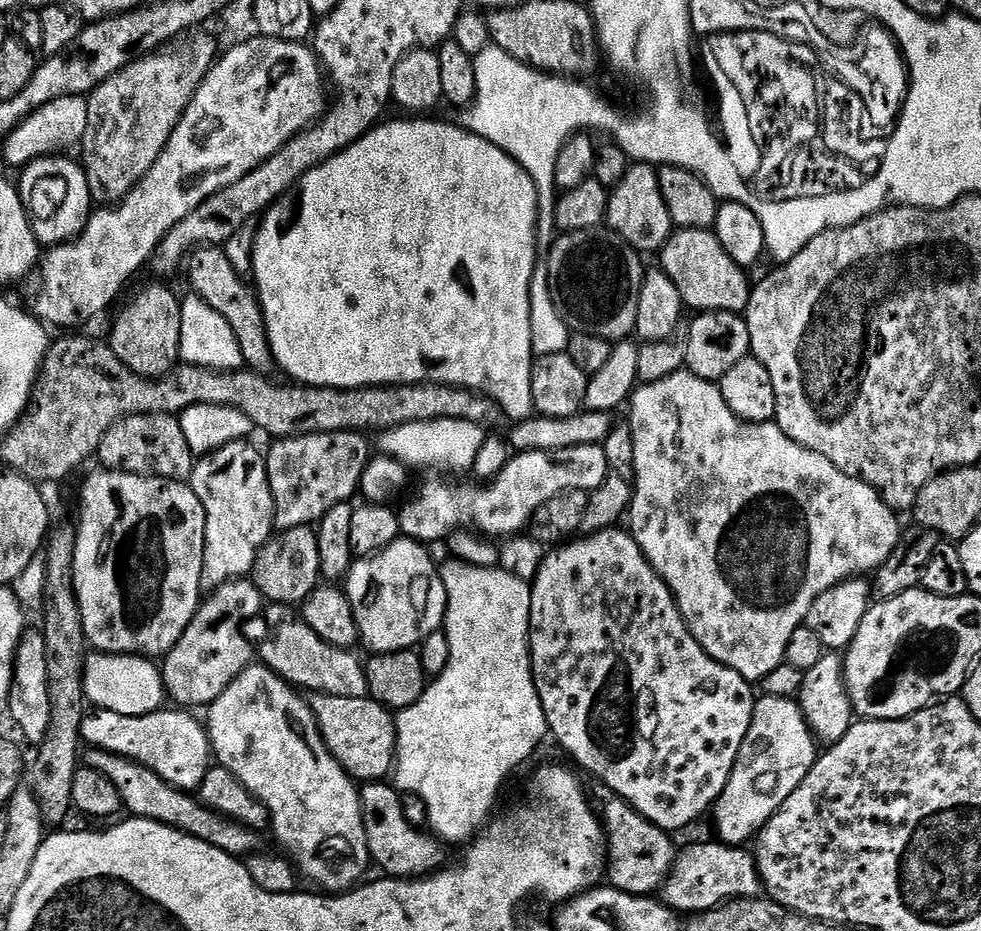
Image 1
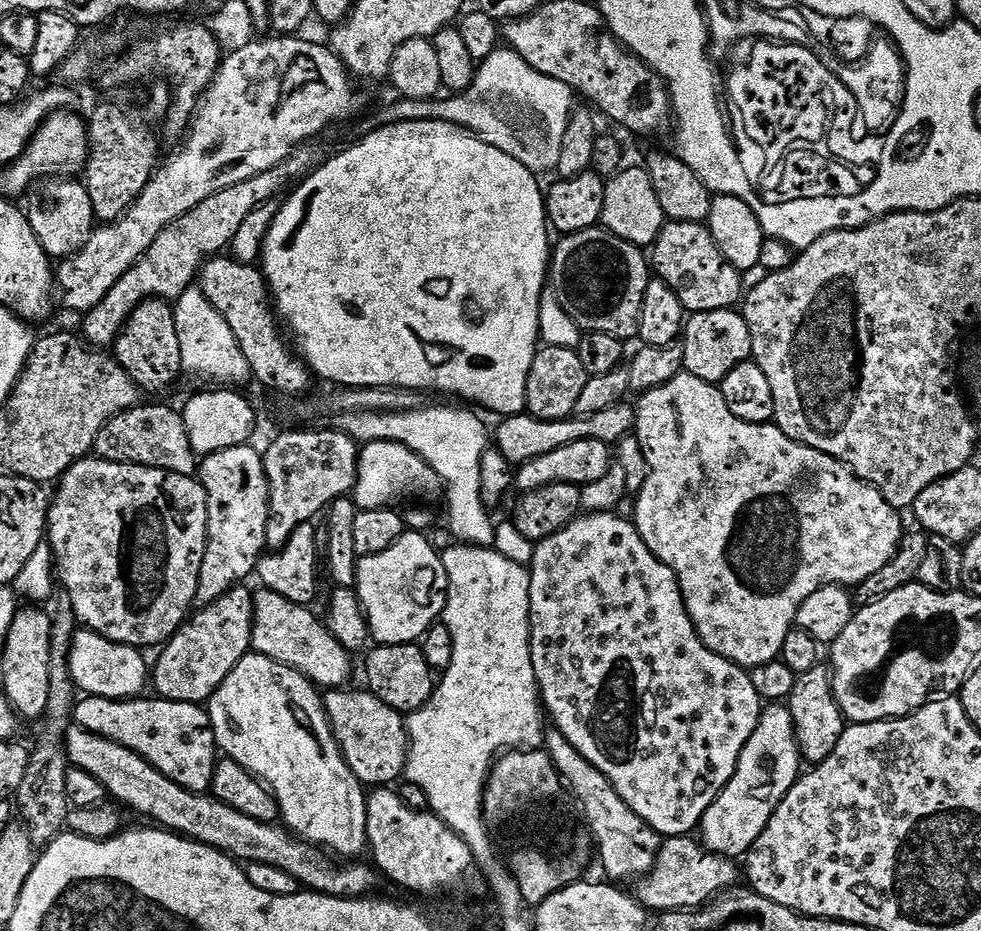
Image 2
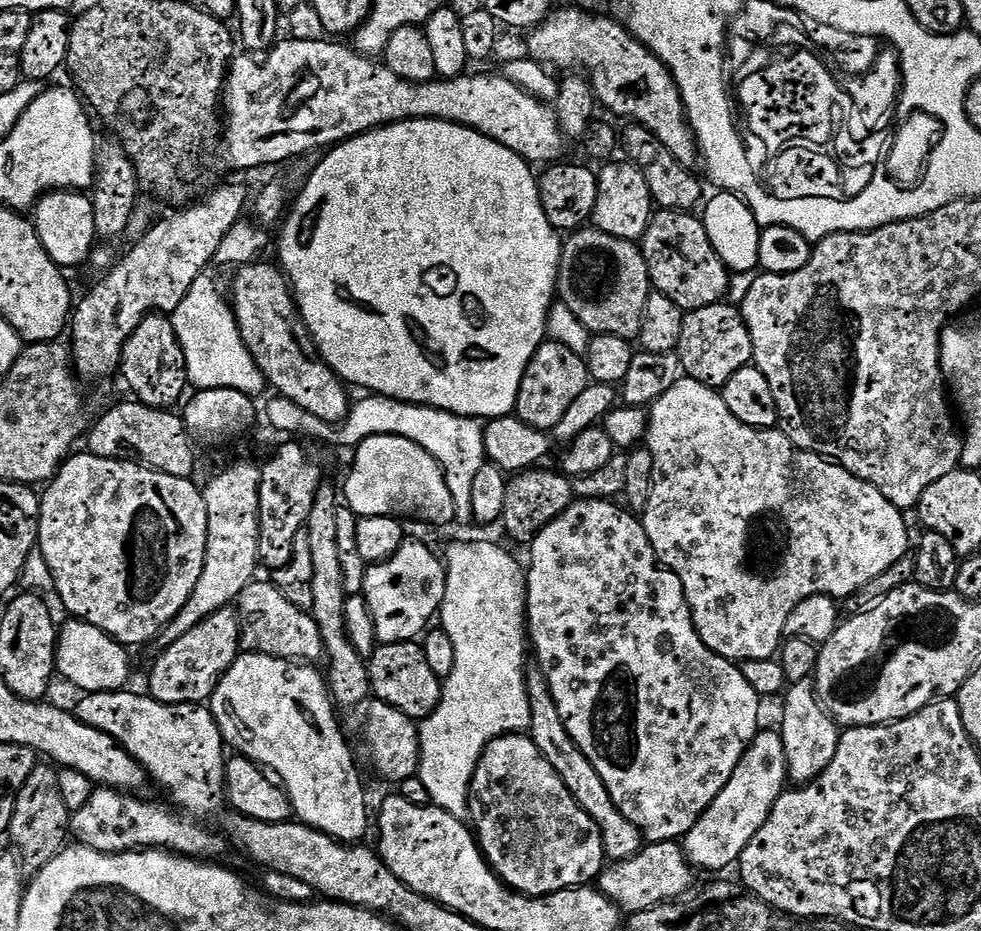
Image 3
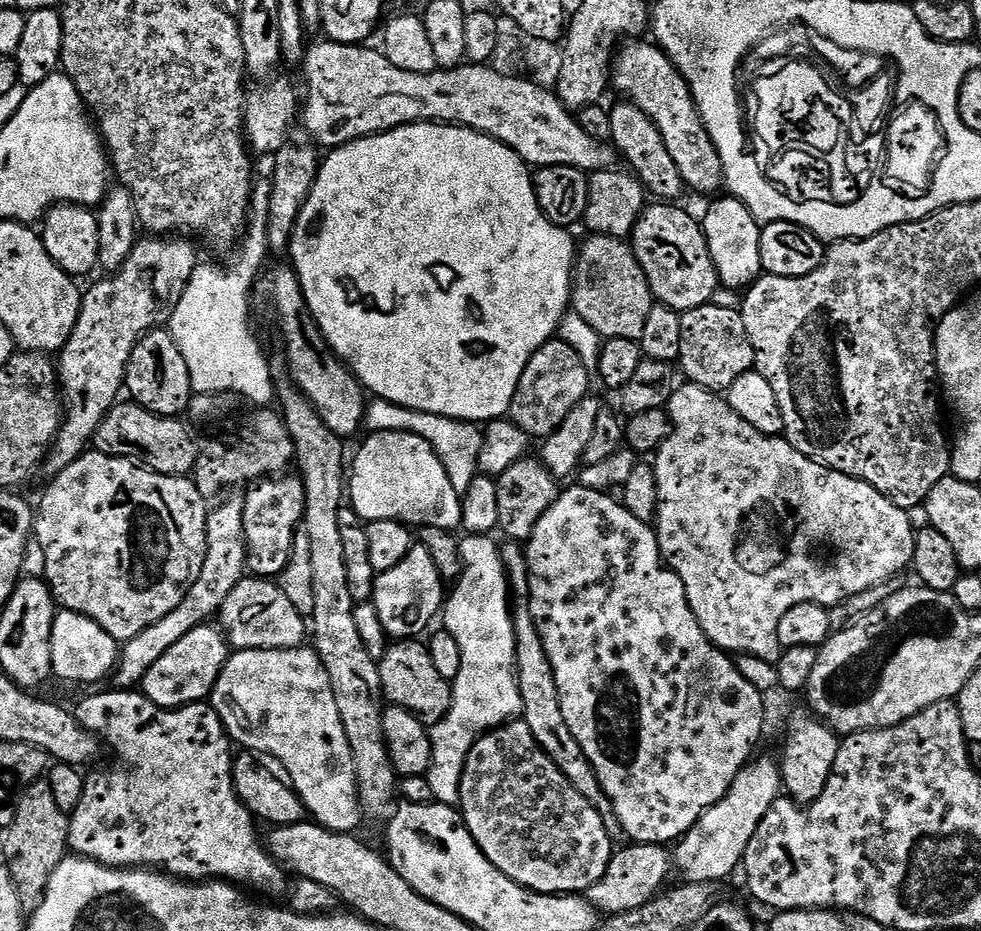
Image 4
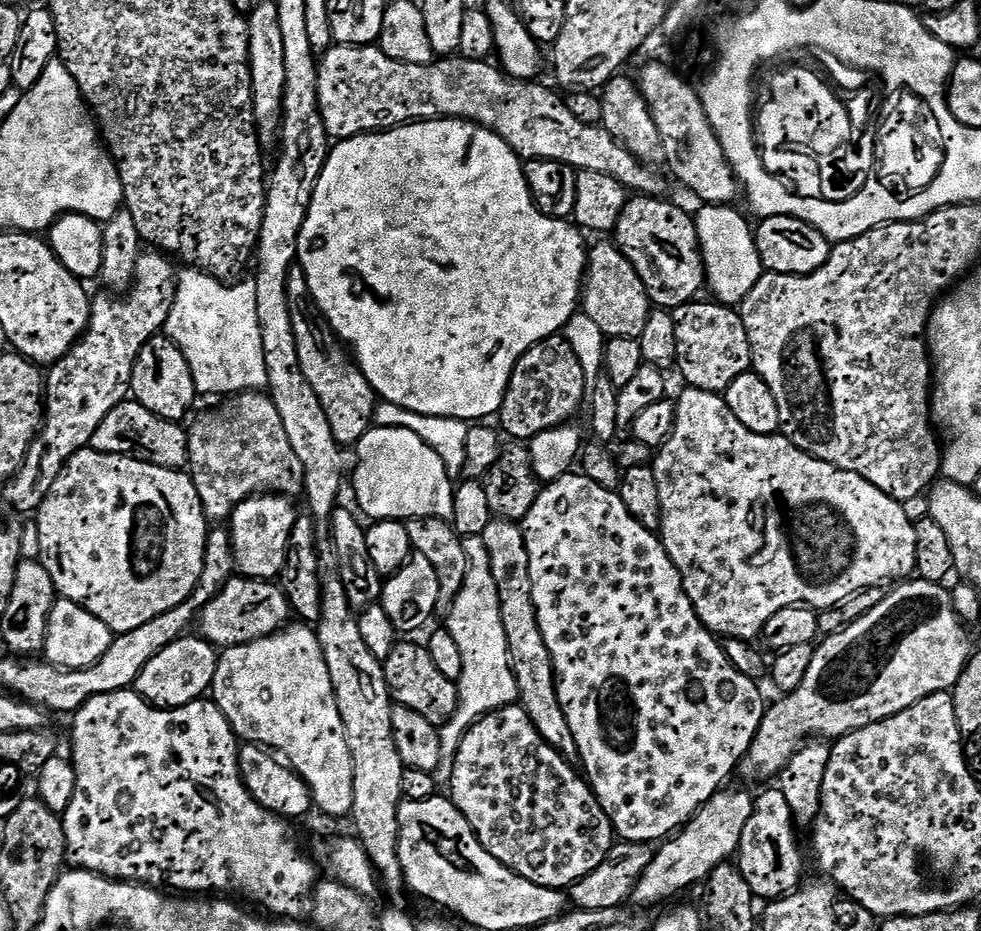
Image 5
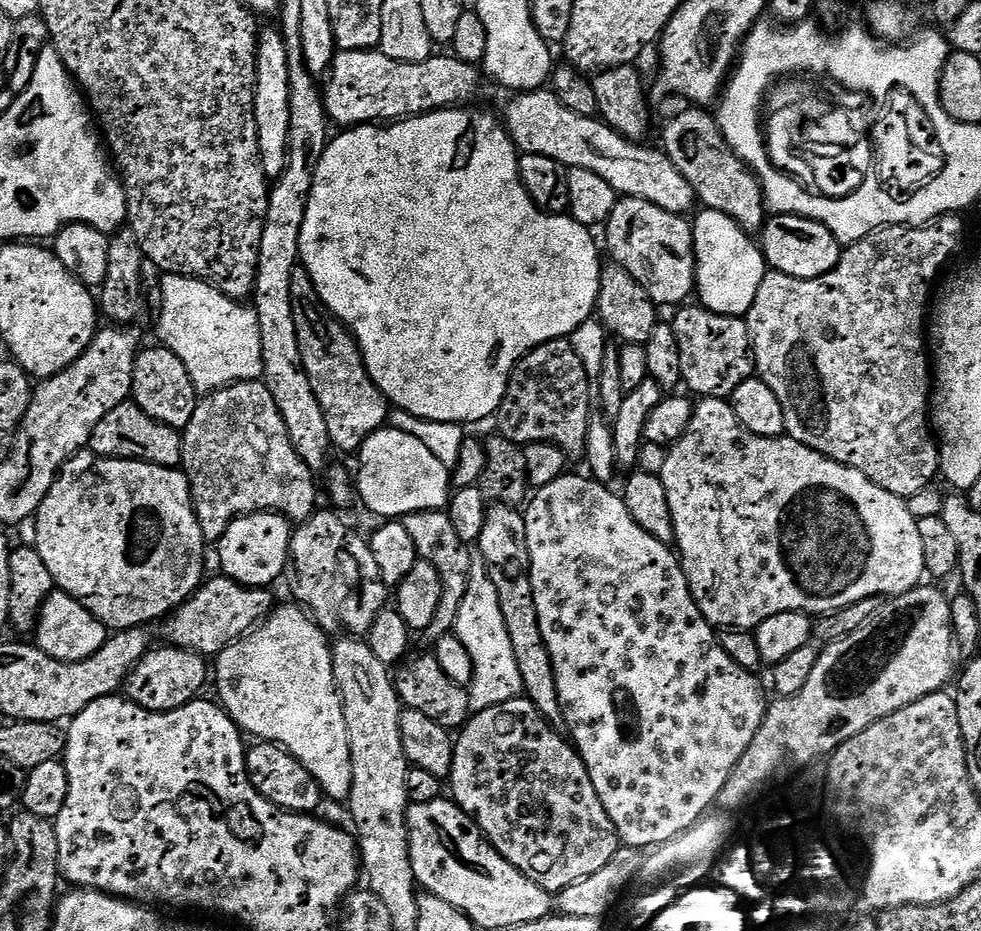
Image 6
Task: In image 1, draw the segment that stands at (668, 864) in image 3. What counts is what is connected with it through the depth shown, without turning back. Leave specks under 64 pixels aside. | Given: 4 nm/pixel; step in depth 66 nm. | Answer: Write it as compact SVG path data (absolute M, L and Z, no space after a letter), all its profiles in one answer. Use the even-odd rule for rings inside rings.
M719 842L713 844L696 844L693 848L677 851L672 871L664 882L662 903L667 908L681 914L699 914L709 912L711 908L719 908L729 900L751 900L759 897L762 892L760 871L756 869L756 857L751 851L740 846L727 846Z

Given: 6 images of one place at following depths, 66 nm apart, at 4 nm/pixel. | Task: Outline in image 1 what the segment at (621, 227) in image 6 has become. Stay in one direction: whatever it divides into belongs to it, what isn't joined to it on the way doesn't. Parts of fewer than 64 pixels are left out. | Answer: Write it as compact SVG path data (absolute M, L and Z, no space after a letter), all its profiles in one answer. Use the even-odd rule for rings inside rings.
M681 228L673 231L672 237L665 242L658 253L658 267L667 274L670 282L682 294L685 309L702 312L734 312L743 313L748 306L750 291L749 273L740 268L730 254L718 242L715 231L703 228L690 230Z

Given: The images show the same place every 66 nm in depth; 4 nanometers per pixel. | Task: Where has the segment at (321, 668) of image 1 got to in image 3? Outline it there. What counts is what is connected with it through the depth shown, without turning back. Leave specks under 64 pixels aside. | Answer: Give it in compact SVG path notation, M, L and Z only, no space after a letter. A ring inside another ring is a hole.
M275 583L248 584L234 601L234 611L240 618L240 634L244 652L261 652L280 660L316 662L324 656L322 634L314 622L311 611L294 606L276 589Z

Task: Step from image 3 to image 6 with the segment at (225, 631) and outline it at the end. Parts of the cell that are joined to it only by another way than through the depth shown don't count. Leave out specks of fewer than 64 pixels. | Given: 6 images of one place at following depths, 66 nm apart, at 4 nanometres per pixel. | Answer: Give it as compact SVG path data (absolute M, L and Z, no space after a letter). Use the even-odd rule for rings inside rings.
M171 646L153 647L142 659L133 666L126 681L126 695L138 706L151 712L169 712L181 708L191 700L197 699L204 688L204 683L209 683L210 668L206 665L205 657L199 652L191 652L185 648Z

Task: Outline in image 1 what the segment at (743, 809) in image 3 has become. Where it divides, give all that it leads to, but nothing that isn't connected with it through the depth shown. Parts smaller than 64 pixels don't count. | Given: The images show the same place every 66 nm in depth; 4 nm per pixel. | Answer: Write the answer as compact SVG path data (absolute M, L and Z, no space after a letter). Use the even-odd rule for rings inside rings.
M761 695L750 718L750 730L746 730L746 738L742 738L742 750L738 750L734 770L714 805L719 843L727 846L747 845L747 840L749 839L749 843L759 833L766 821L782 806L782 802L786 802L786 798L790 798L790 794L794 794L794 790L802 786L802 778L810 774L816 764L817 755L818 741L813 736L799 703L795 699Z

